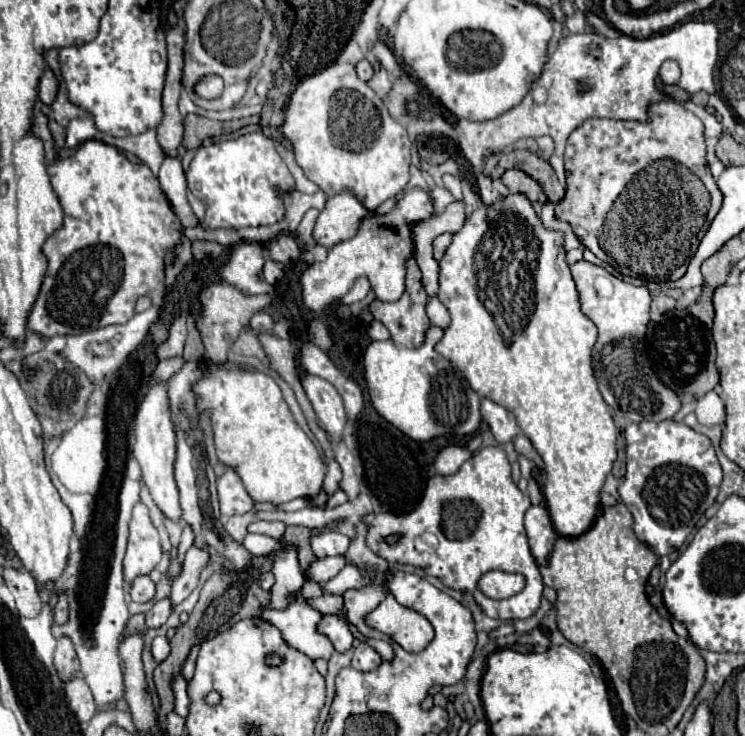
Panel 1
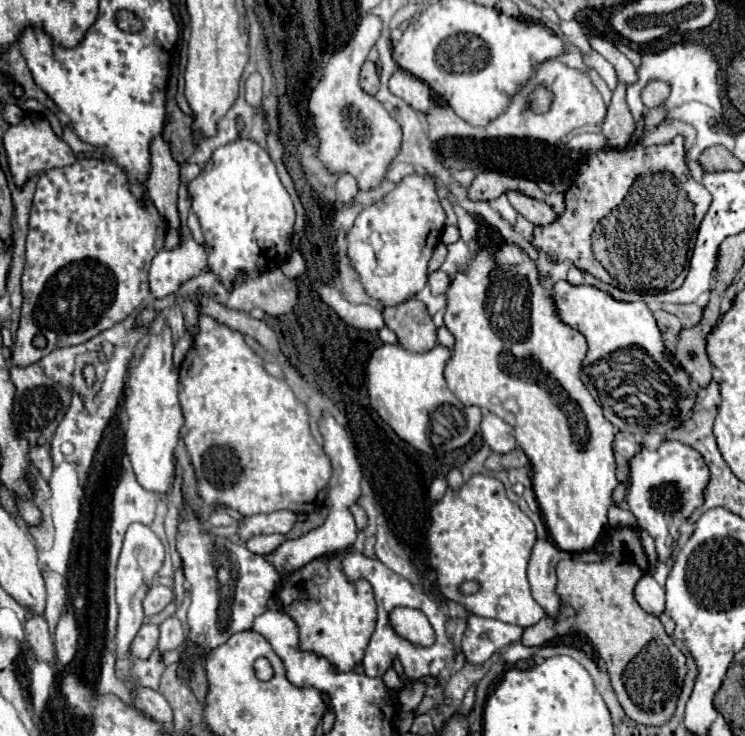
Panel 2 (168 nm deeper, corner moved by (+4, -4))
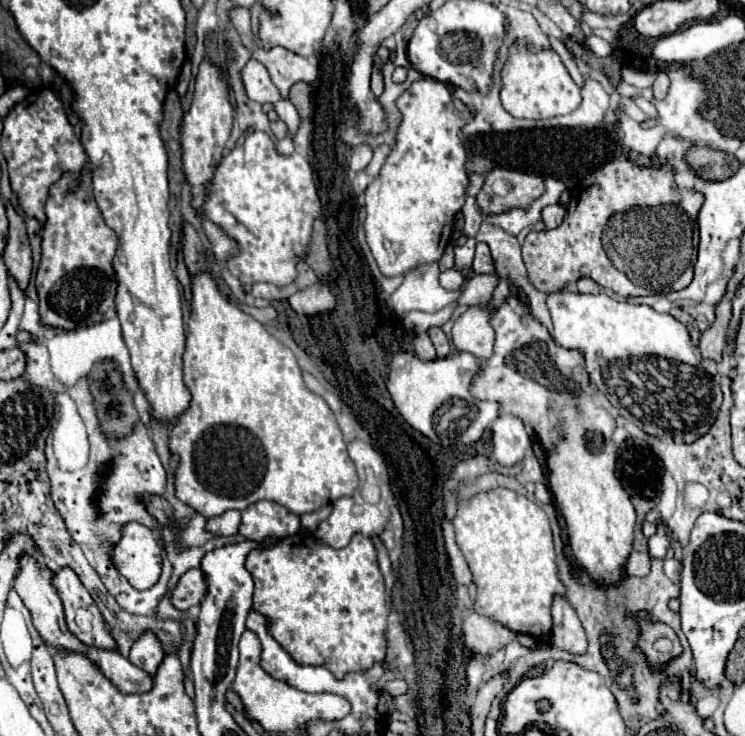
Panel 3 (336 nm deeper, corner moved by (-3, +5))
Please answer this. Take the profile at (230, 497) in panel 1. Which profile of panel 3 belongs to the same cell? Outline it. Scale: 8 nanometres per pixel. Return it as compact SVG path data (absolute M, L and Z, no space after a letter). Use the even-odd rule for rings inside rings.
M227 511L219 517L213 517L207 521L207 531L217 535L217 537L229 537L239 533L239 523L241 523L241 513L239 511Z

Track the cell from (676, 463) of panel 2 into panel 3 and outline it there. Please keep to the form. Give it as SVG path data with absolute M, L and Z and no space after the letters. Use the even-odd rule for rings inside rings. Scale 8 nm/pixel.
M661 523L661 525L657 525L657 533L647 539L647 543L649 543L649 553L651 553L653 557L657 557L657 559L663 559L665 553L667 553L667 549L669 549L667 533L669 533L667 525Z

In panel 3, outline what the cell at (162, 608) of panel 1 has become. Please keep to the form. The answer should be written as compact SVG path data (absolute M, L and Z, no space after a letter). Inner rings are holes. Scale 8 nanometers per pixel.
M143 633L131 647L131 653L129 653L129 661L143 669L145 673L149 673L151 677L155 675L157 667L161 665L161 659L165 657L163 649L161 649L161 643L159 639L153 635L153 633Z

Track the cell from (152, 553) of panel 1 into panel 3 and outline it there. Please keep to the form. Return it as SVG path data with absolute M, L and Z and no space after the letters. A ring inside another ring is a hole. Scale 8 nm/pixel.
M125 523L111 561L135 589L149 589L161 577L161 551L153 531L141 523Z

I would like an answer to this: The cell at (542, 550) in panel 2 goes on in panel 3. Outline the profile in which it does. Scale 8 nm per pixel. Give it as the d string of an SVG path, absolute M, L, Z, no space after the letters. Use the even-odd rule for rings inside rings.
M557 597L553 601L551 613L553 613L551 643L567 653L575 653L575 655L587 653L585 631L581 627L581 621L575 609L569 605L569 601L565 597Z

